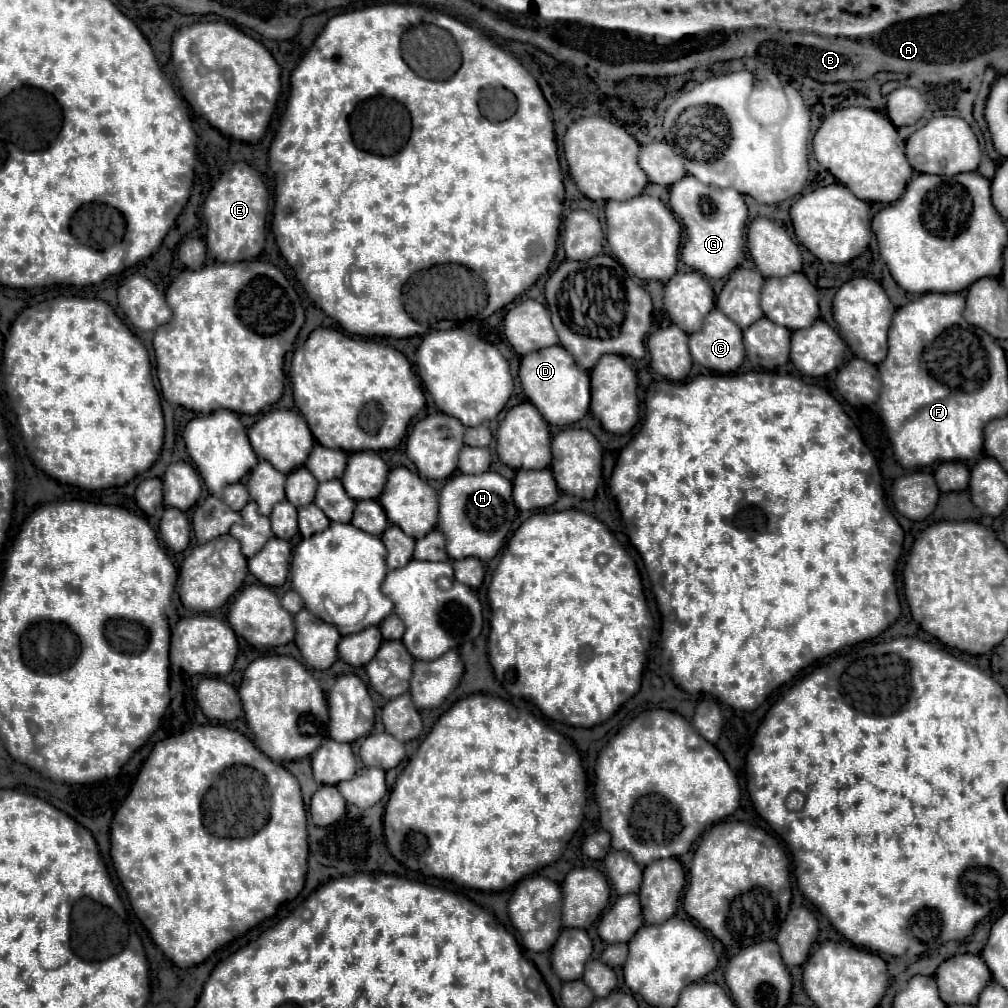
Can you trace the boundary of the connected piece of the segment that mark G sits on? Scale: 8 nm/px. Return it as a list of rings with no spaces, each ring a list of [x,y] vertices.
[[[686,175],[670,187],[670,207],[674,215],[678,215],[686,233],[682,261],[688,267],[708,275],[710,279],[724,279],[744,263],[748,207],[742,193],[738,193],[736,189],[710,187],[700,183],[692,175]]]

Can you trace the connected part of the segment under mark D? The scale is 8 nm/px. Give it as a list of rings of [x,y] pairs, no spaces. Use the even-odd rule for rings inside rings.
[[[546,347],[542,351],[534,351],[524,355],[520,361],[520,381],[526,397],[538,407],[542,417],[550,425],[572,425],[580,421],[588,413],[590,405],[590,377],[588,371],[574,363],[574,357],[562,347]]]

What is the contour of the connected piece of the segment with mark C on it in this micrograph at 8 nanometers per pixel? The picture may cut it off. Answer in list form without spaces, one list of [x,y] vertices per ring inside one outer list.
[[[714,309],[702,331],[690,335],[690,353],[694,363],[724,375],[734,373],[744,361],[742,329],[720,309]]]

